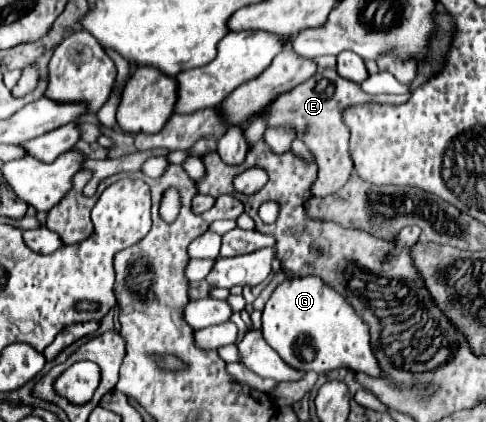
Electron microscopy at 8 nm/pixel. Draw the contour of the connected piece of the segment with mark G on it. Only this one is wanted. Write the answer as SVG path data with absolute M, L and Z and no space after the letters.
M300 277L300 279L288 279L288 281L280 283L274 289L270 301L266 303L266 307L262 311L262 333L264 333L266 343L270 343L270 347L276 349L280 359L296 371L322 373L322 371L346 367L352 371L368 373L372 377L380 375L378 363L376 363L372 349L370 349L368 325L356 315L356 311L344 301L344 297L340 297L336 291L332 291L318 277Z

